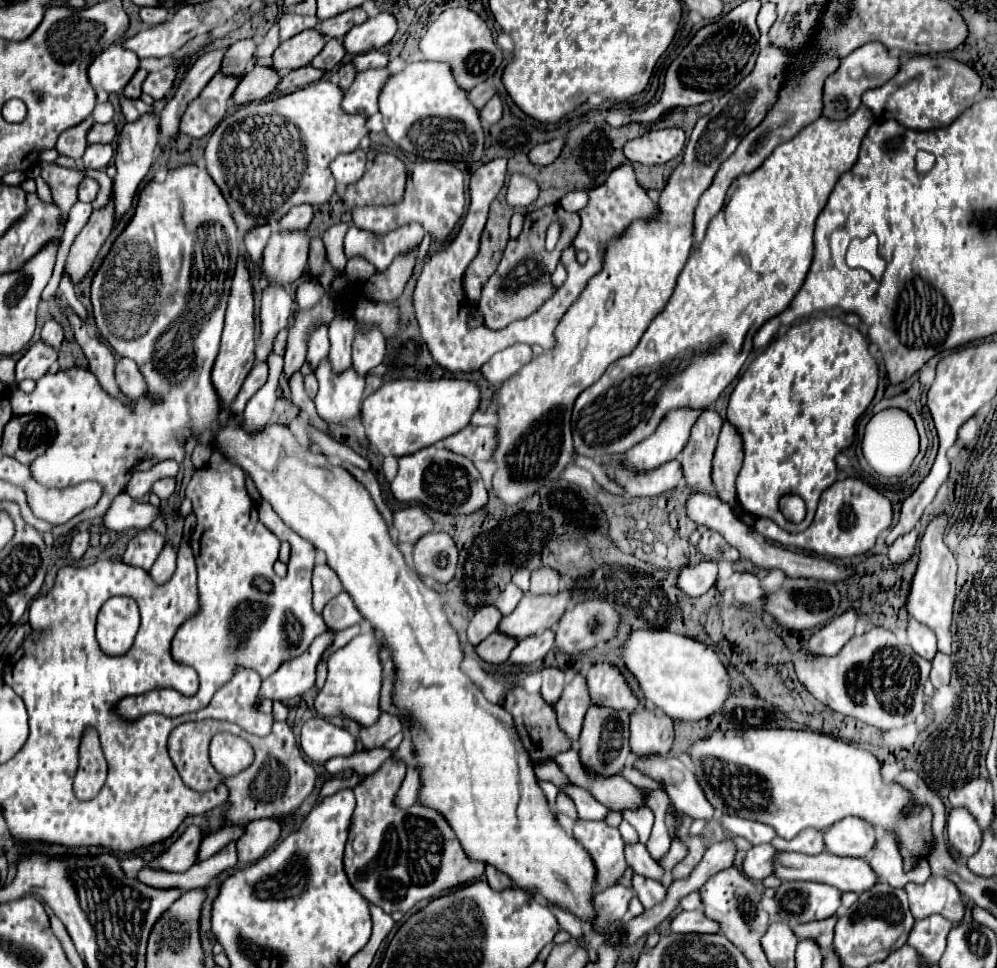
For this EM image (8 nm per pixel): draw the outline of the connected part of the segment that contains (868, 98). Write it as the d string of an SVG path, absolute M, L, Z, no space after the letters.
M912 56L900 66L898 74L890 82L874 90L866 90L862 102L870 106L878 120L894 118L914 130L934 130L950 126L950 122L954 122L974 102L980 86L980 76L970 66L954 58Z

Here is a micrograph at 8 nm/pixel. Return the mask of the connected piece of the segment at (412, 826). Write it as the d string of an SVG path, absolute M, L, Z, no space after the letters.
M390 758L354 788L356 808L344 852L344 870L352 886L394 920L404 918L420 900L442 896L462 882L480 878L486 866L466 858L462 844L442 814L418 802L406 810L396 806L394 798L402 778L402 762Z

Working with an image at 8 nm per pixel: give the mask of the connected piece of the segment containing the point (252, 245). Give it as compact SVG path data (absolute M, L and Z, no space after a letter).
M258 226L246 236L246 250L248 250L250 262L254 266L260 266L268 238L270 238L270 226Z

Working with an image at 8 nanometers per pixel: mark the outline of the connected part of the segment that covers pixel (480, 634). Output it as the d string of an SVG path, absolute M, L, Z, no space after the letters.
M492 604L484 606L482 610L478 610L474 614L474 618L470 620L470 626L468 626L470 644L478 646L490 632L494 632L498 628L500 620L502 620L502 612Z

